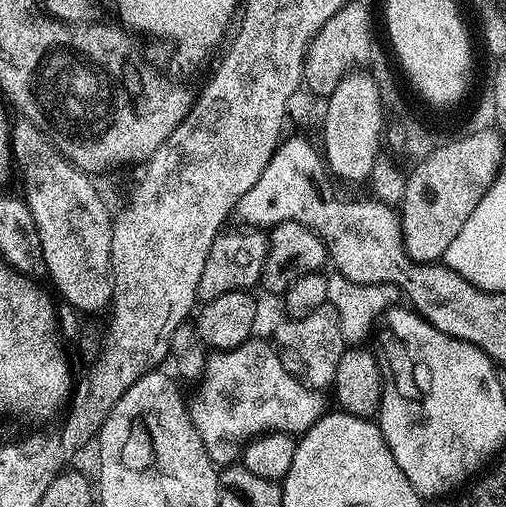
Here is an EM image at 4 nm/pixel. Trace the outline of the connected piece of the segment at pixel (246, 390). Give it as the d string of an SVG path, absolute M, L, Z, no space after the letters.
M251 337L239 347L214 351L207 358L203 369L200 378L202 388L199 389L198 396L189 400L190 420L196 425L196 433L200 433L200 441L204 441L204 449L215 465L233 464L241 456L243 447L263 433L282 431L286 435L301 436L324 414L322 399L318 396L321 394L287 371L275 348L269 342L266 343L261 343L257 337Z

